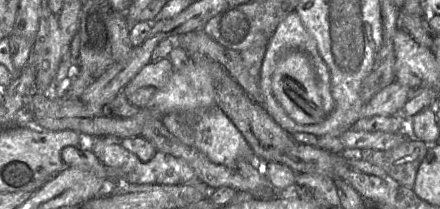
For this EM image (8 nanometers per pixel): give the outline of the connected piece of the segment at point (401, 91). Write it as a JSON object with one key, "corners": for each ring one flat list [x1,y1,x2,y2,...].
{"corners":[[394,81,377,93,368,103,364,104,360,117,395,115,401,110,412,91,398,81]]}

